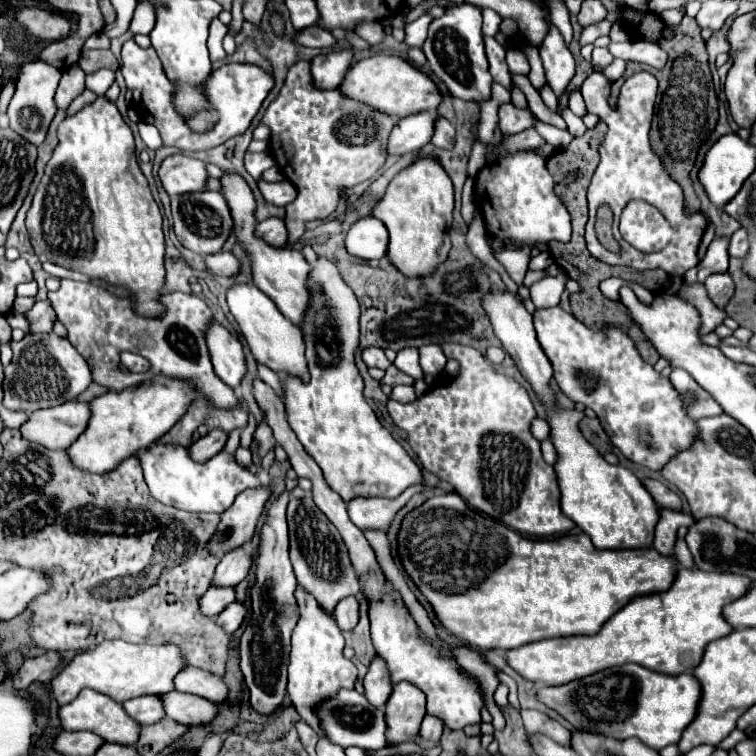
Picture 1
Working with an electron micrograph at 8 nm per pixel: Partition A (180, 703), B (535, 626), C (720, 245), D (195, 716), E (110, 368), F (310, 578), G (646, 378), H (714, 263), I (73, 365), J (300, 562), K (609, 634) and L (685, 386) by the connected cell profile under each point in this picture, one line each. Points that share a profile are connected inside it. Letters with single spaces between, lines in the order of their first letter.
A D
B
C H
E
F J
G
I
K
L

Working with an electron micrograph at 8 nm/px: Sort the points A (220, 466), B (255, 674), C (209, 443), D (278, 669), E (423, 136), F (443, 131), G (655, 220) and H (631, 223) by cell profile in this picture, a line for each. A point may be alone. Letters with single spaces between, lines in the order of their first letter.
A
B D
C
E
F
G H

